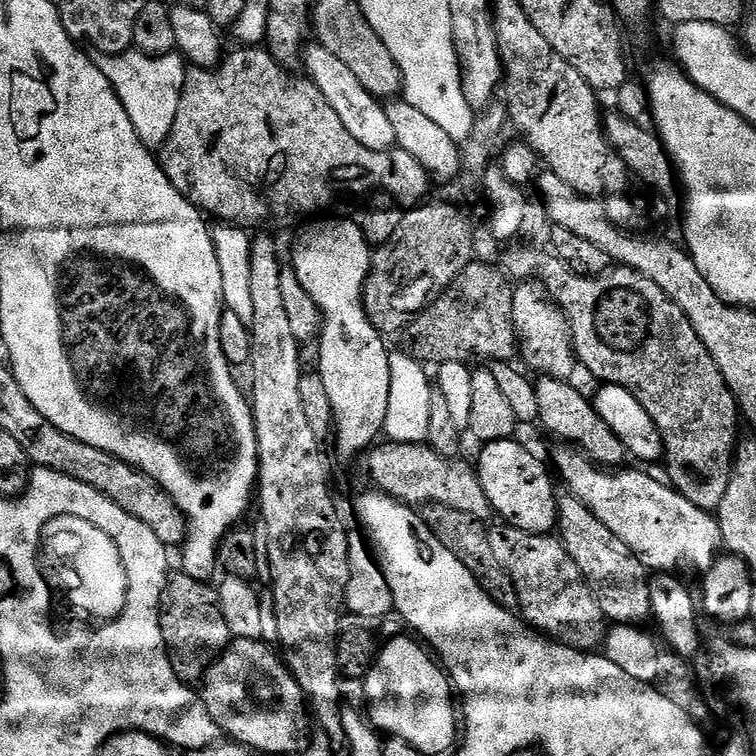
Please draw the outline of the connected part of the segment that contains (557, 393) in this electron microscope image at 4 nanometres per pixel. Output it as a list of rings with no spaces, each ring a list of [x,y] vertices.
[[[544,378],[536,384],[538,394],[539,423],[563,443],[574,445],[586,453],[589,459],[606,468],[619,467],[627,459],[624,444],[610,426],[597,413],[595,405],[566,380]]]

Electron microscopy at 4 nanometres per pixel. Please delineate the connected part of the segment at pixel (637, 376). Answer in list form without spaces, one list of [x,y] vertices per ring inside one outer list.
[[[528,248],[510,249],[504,256],[502,268],[509,277],[517,276],[520,282],[532,278],[535,272],[544,279],[547,295],[567,315],[572,330],[572,348],[583,371],[585,368],[604,384],[617,384],[630,390],[630,394],[646,406],[646,414],[654,418],[662,433],[662,460],[668,463],[667,479],[672,487],[694,502],[694,506],[705,510],[719,509],[726,494],[728,477],[732,475],[734,451],[738,446],[736,427],[742,424],[742,413],[726,378],[722,378],[722,370],[718,370],[714,358],[710,358],[710,350],[706,350],[706,346],[702,346],[702,338],[694,334],[690,318],[686,318],[686,314],[678,310],[676,303],[659,286],[650,282],[650,278],[633,268],[616,266],[600,276],[579,276],[559,260],[535,256]]]

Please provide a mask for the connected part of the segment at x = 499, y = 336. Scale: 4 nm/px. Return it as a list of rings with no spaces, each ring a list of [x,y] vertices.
[[[479,262],[468,264],[447,289],[417,313],[406,328],[408,355],[425,366],[439,366],[459,360],[468,362],[472,352],[476,356],[485,356],[488,362],[511,361],[512,355],[515,357],[518,352],[514,341],[516,327],[512,321],[514,288],[508,285],[509,277],[499,267],[496,268]]]

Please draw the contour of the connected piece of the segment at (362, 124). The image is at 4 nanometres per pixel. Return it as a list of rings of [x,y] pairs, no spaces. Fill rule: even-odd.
[[[312,42],[303,49],[303,64],[305,70],[308,71],[305,72],[307,79],[316,84],[318,90],[322,90],[322,98],[326,98],[326,102],[330,102],[330,107],[334,110],[334,114],[338,114],[342,126],[346,126],[346,130],[350,130],[351,136],[358,138],[358,142],[362,142],[362,146],[366,146],[370,150],[386,152],[395,145],[394,122],[390,122],[390,118],[386,118],[384,104],[377,96],[370,94],[370,90],[366,90],[366,86],[362,86],[362,82],[358,82],[354,70],[350,70],[350,66],[346,66],[346,62],[342,62],[342,58],[330,54],[330,50],[326,50],[318,42]]]

